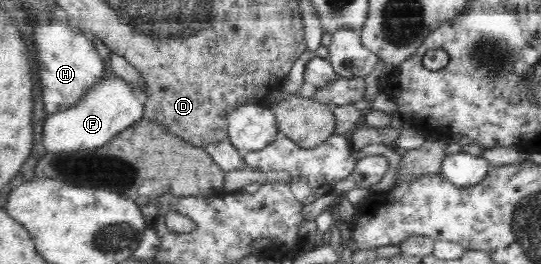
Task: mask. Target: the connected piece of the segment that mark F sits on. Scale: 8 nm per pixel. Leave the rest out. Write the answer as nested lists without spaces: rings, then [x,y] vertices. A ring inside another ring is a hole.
[[[108,75],[89,90],[75,106],[63,111],[48,114],[43,125],[42,142],[51,153],[71,153],[83,149],[97,149],[111,141],[119,132],[131,127],[144,117],[145,103],[148,99],[146,89],[132,87],[132,84],[121,77]]]

